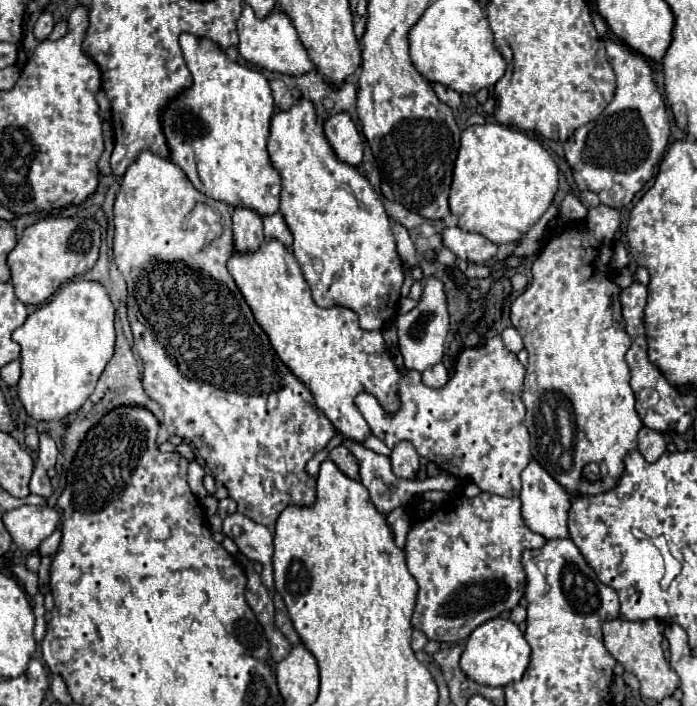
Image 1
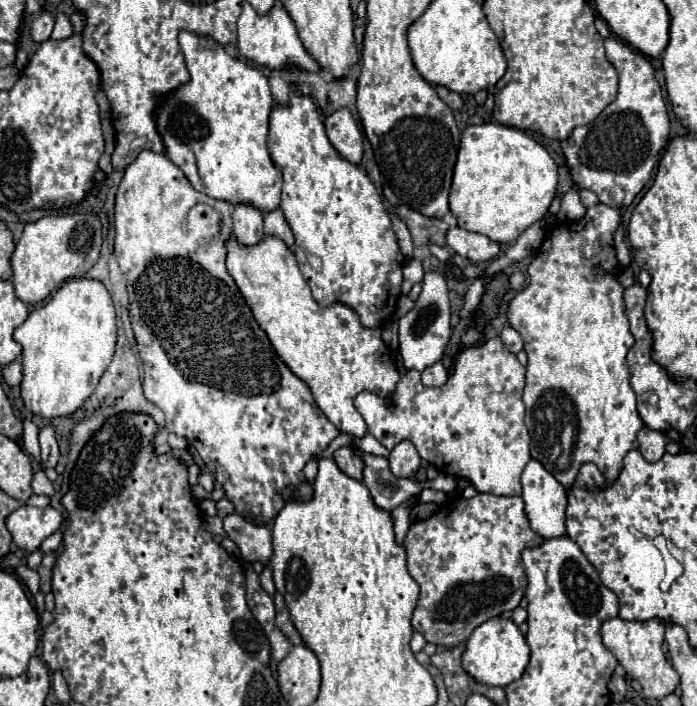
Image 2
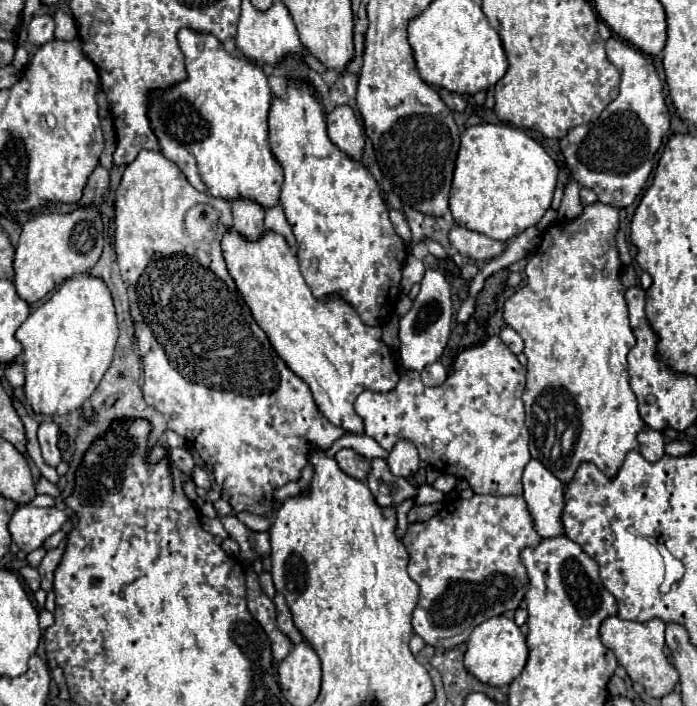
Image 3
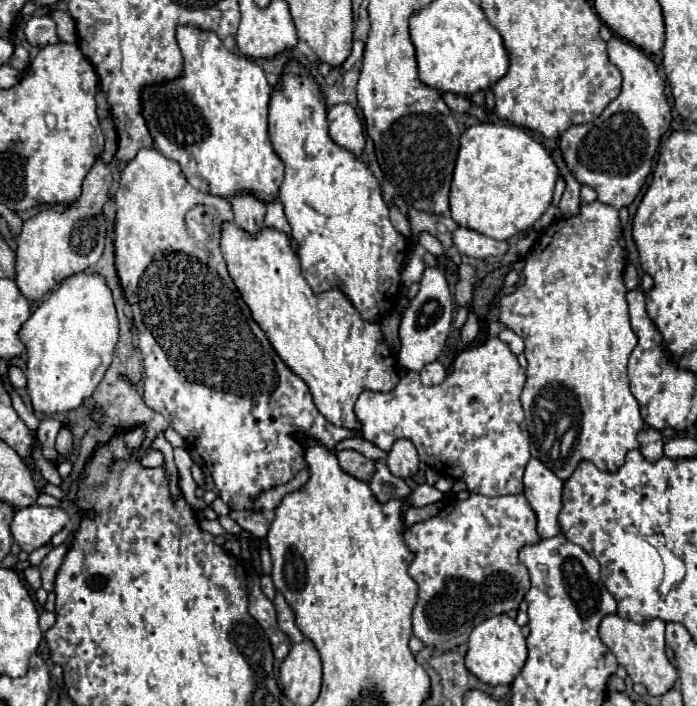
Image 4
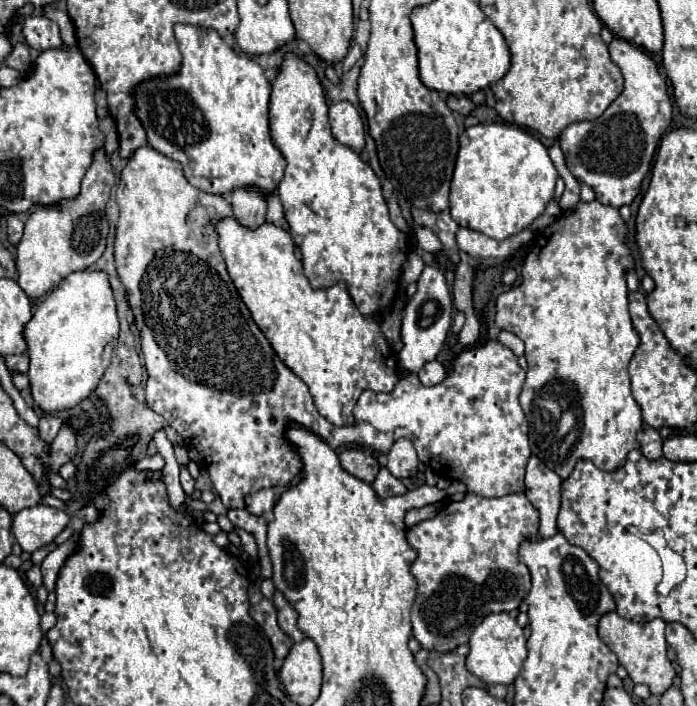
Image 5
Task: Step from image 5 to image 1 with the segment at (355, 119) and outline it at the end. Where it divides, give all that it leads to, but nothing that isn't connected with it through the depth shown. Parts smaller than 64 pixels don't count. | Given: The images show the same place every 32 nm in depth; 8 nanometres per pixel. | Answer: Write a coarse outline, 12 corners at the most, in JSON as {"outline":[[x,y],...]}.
{"outline":[[346,112],[330,116],[324,134],[340,162],[360,166],[364,148]]}

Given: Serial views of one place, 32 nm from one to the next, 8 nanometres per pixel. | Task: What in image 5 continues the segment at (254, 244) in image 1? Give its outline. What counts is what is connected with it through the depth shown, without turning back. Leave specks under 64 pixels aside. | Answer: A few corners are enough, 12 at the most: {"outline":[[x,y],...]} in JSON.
{"outline":[[256,188],[232,192],[234,218],[254,230],[264,224],[266,198]]}

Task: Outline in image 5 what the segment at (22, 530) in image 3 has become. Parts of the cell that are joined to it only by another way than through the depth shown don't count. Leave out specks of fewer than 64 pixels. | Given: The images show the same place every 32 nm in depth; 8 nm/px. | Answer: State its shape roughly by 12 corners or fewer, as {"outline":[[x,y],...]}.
{"outline":[[32,506],[14,514],[24,552],[50,544],[68,524],[64,510]]}

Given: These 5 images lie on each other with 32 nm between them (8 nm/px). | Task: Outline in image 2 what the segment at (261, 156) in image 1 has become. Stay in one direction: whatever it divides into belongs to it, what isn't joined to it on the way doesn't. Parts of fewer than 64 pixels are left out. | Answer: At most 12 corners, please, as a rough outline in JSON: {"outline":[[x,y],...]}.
{"outline":[[180,32],[190,82],[160,100],[166,156],[210,198],[272,212],[260,68]]}

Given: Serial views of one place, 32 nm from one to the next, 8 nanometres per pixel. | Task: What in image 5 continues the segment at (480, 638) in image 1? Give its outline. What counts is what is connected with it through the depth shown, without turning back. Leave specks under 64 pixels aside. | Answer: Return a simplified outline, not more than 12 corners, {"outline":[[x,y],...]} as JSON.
{"outline":[[486,616],[466,668],[484,684],[512,684],[526,660],[518,622]]}

